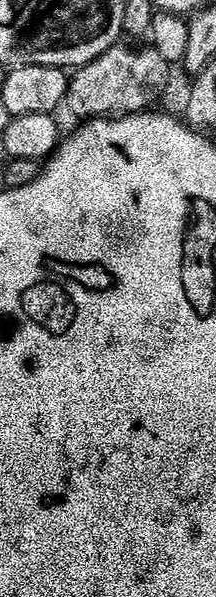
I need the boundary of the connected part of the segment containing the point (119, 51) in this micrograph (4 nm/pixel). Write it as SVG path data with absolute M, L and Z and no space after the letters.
M117 45L70 75L65 110L70 110L78 121L149 112L153 108L150 106L165 93L166 86L170 83L170 71L172 64L164 61L164 57L156 53L153 45L146 45L143 51Z

